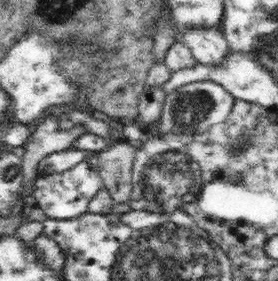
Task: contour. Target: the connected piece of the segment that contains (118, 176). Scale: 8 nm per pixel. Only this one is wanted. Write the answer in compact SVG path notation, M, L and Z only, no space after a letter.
M128 141L109 145L98 152L99 173L105 186L111 190L115 203L127 202L131 191L131 161L135 148Z

